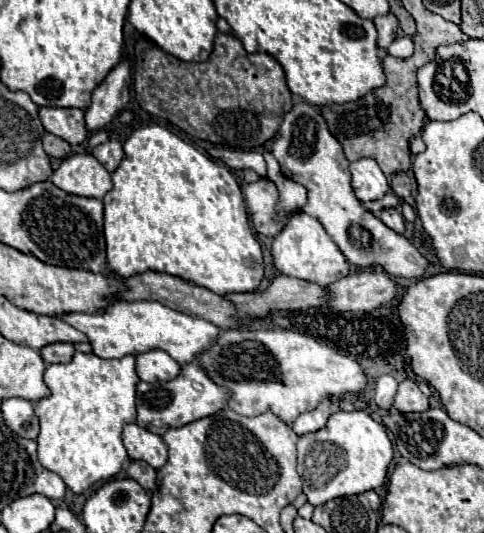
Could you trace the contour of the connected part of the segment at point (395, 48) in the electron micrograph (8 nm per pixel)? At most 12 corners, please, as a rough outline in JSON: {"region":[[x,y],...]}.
{"region":[[408,36],[396,38],[388,48],[394,58],[410,58],[414,42]]}

